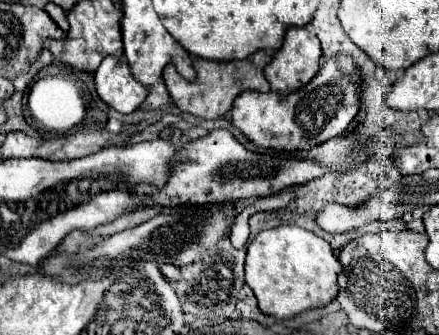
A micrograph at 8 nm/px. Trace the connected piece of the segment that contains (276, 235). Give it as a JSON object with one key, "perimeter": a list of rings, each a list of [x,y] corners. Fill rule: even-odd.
{"perimeter":[[[278,226],[260,232],[248,246],[246,284],[252,288],[258,308],[274,318],[294,318],[306,310],[330,304],[338,294],[338,274],[342,264],[330,244],[300,226]]]}

